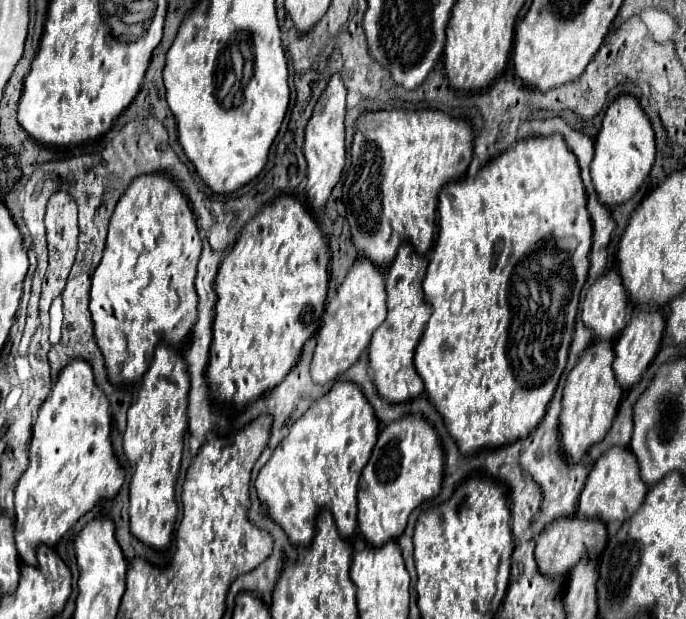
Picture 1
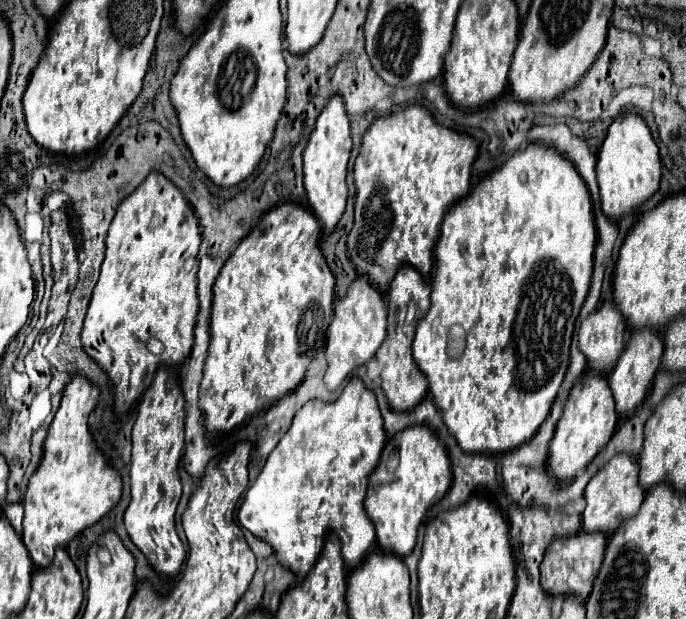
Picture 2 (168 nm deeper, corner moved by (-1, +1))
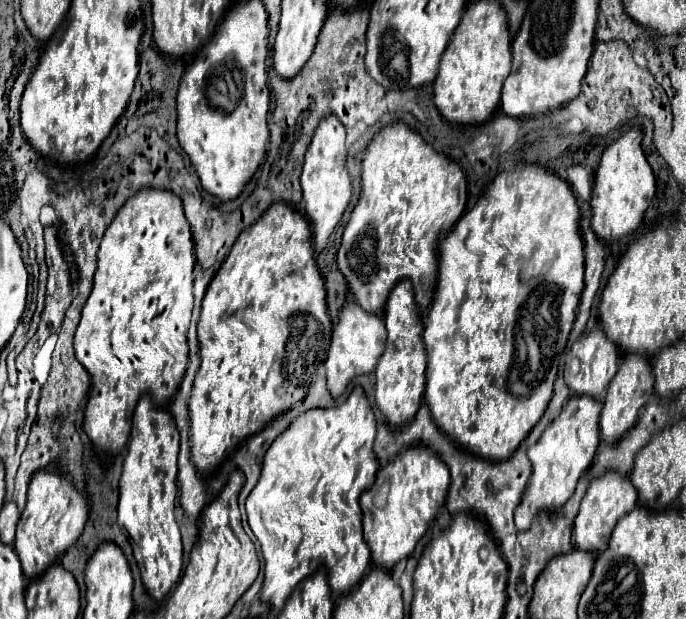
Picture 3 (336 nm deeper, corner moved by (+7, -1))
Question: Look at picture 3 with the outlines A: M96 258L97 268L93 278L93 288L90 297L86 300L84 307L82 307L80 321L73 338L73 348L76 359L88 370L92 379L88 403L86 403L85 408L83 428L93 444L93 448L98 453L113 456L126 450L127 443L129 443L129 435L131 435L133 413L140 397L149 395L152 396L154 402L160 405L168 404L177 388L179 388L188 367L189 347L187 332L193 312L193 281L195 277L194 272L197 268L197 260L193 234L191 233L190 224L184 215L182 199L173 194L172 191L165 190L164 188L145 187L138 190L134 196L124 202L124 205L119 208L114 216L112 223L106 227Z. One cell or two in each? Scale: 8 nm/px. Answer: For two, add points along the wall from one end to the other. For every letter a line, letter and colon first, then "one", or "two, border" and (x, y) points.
A: one

